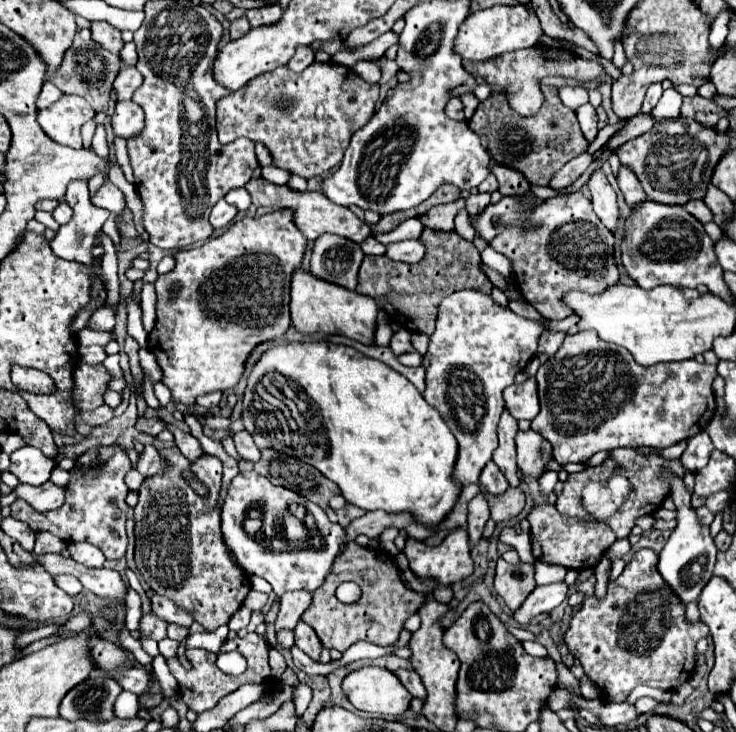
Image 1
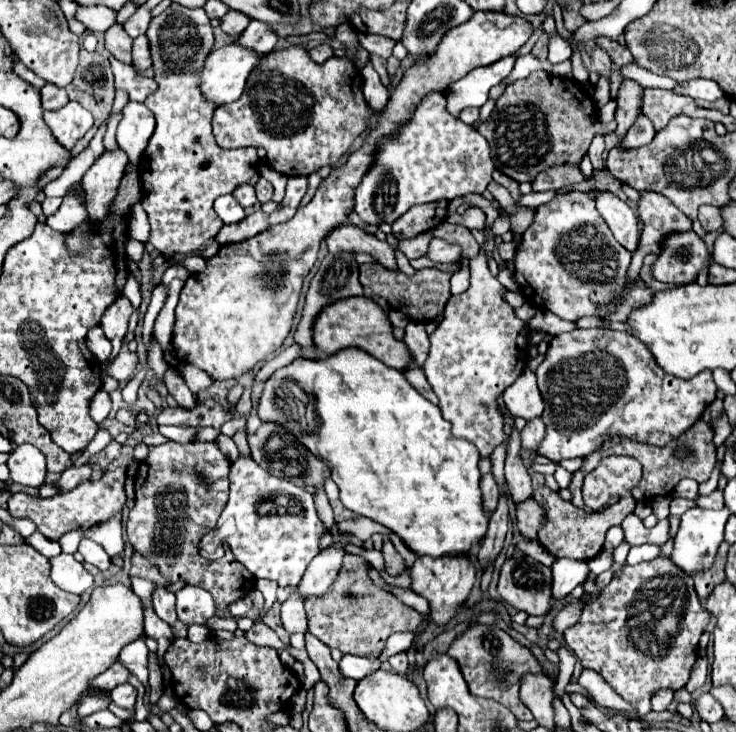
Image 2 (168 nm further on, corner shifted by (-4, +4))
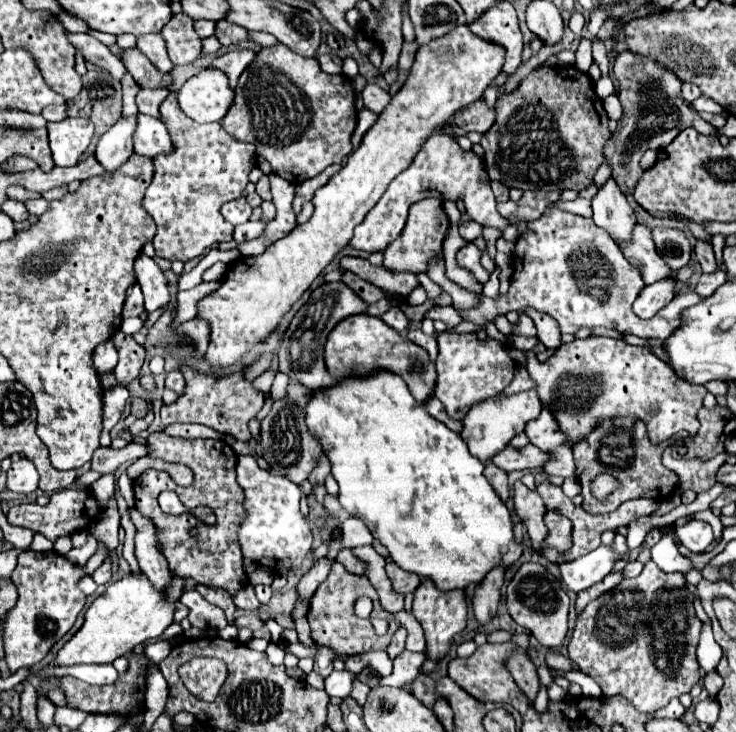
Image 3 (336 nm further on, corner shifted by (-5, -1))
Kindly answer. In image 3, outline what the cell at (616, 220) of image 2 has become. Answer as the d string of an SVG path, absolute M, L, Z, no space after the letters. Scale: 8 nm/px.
M638 223L638 227L634 227L634 235L630 243L618 243L618 247L620 251L624 251L626 259L642 271L646 285L652 285L660 279L670 277L670 267L656 253L650 229L646 225Z

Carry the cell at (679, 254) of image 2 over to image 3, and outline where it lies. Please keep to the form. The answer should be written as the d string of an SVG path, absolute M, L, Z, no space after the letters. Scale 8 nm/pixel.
M668 277L650 287L644 287L644 291L634 301L634 313L640 319L654 317L658 309L662 309L664 305L668 305L674 299L674 285L676 285L676 279Z

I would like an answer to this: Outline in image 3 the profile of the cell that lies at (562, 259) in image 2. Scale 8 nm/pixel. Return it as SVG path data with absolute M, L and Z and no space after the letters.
M548 207L540 219L528 223L526 233L516 243L514 273L510 277L508 295L498 295L496 299L482 295L478 307L460 311L460 315L478 327L484 327L484 323L494 321L496 315L520 311L530 305L536 311L552 315L562 333L574 335L582 327L602 325L620 333L664 341L666 335L680 325L680 313L700 301L700 295L694 291L678 295L662 307L654 319L638 319L632 311L632 303L644 287L642 275L638 275L636 267L630 267L608 231L602 231L592 219Z

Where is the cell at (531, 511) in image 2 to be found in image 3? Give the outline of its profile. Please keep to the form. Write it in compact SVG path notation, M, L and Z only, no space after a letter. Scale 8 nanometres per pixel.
M548 511L544 523L548 527L548 535L546 535L546 543L542 543L542 547L540 547L540 553L550 563L558 563L560 553L572 545L570 519L566 519L564 515L560 515L556 511Z

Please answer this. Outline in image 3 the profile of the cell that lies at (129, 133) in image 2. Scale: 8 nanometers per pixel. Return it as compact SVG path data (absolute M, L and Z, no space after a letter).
M138 113L138 123L134 131L134 153L144 157L154 157L172 149L170 135L160 119Z

